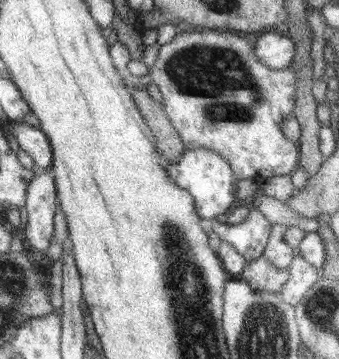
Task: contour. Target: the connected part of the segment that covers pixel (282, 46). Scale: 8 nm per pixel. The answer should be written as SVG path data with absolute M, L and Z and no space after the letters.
M276 29L261 33L254 42L254 48L258 61L274 70L293 66L294 56L297 54L293 38L285 32L277 32Z

